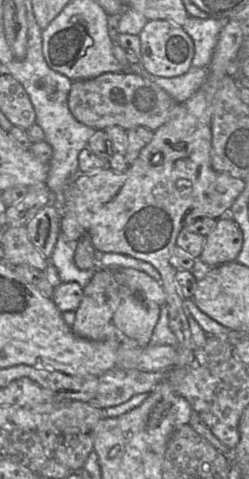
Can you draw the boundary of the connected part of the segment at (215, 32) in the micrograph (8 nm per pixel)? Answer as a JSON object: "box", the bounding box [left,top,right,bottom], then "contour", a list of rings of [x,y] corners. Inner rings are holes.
{"box":[183,16,224,68],"contour":[[[189,16],[183,25],[194,42],[195,53],[191,68],[208,67],[224,21]]]}

